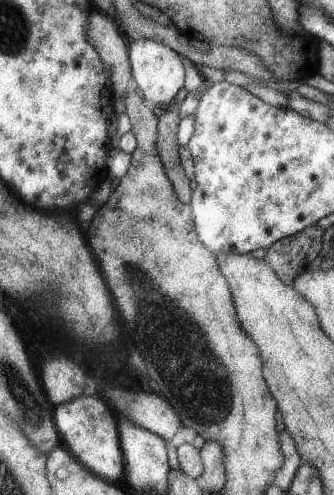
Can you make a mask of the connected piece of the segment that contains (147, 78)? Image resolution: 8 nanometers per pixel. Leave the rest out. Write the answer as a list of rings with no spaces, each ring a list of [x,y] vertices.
[[[148,38],[129,40],[127,50],[135,88],[150,105],[168,107],[171,101],[175,101],[176,93],[184,87],[184,63],[180,54],[174,53],[174,49],[164,42]]]

